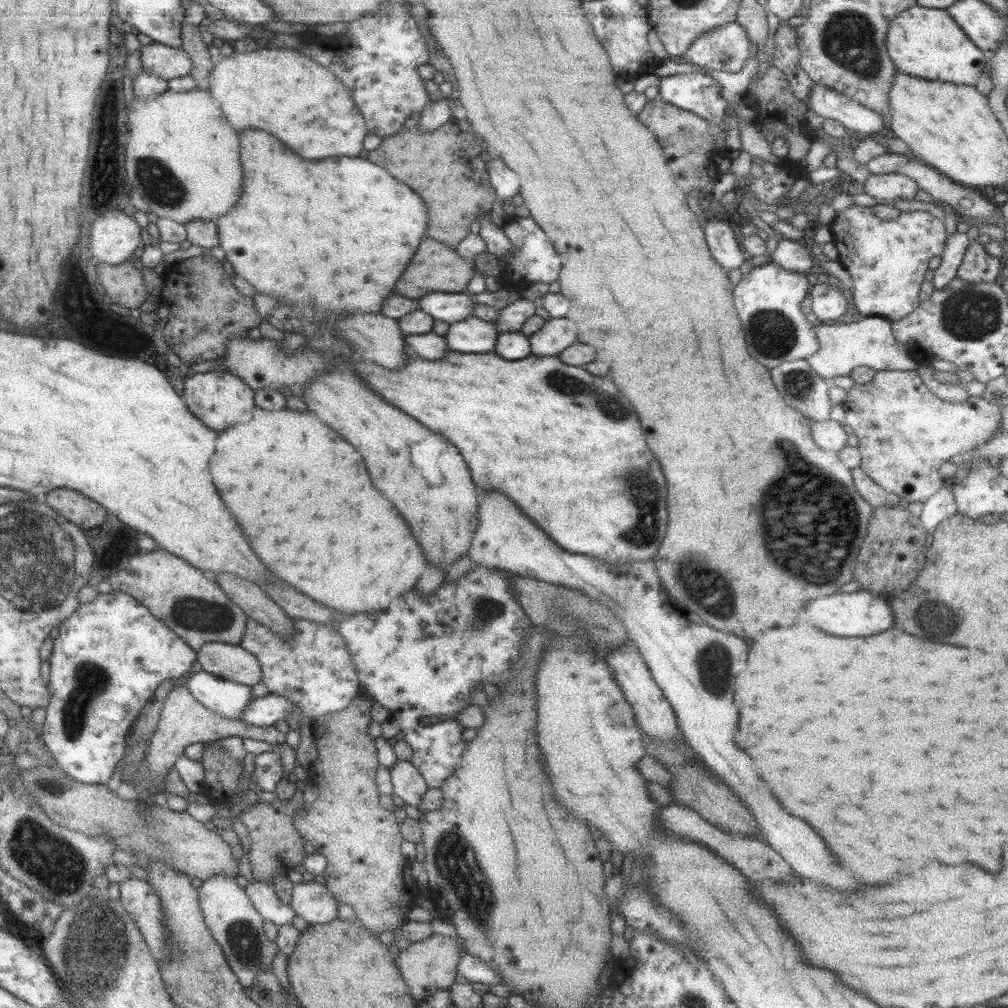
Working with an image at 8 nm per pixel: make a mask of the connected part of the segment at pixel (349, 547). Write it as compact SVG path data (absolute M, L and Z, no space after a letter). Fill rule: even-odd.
M255 407L252 414L247 424L235 424L217 434L209 472L217 494L265 568L334 612L377 612L396 596L407 594L425 570L425 558L403 518L391 512L391 502L369 482L361 454L311 412L267 412Z

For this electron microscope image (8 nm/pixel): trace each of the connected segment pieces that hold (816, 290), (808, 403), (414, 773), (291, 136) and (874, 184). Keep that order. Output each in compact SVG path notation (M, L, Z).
M835 282L819 283L809 290L808 297L811 299L811 310L817 320L823 323L830 323L831 320L839 318L845 308L847 308L847 300L841 293L841 286Z
M806 359L782 362L771 370L771 380L782 401L811 422L829 419L830 382L811 370Z
M398 760L389 771L392 793L404 803L416 807L421 796L428 790L419 771L406 760Z
M271 44L251 52L231 52L229 56L219 56L215 60L209 78L208 91L213 101L224 114L226 121L235 132L243 128L259 128L277 136L295 154L315 160L325 156L357 157L361 152L363 138L368 133L361 113L349 98L347 88L323 66L317 66L309 56L287 50L271 48Z
M880 171L871 173L863 184L863 192L867 194L867 196L873 197L877 204L889 204L889 202L899 201L916 202L914 198L917 190L919 190L919 188L911 178L895 173L882 174Z

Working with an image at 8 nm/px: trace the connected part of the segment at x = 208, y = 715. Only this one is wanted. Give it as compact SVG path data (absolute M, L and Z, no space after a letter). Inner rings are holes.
M179 685L176 688L172 687L167 693L156 726L157 730L151 735L144 757L132 780L134 789L140 790L140 788L144 788L147 793L157 793L158 784L164 780L167 771L174 768L175 761L182 755L185 746L189 746L189 744L238 736L242 739L262 740L267 744L274 745L285 742L286 737L285 733L279 732L272 725L268 727L251 726L241 722L239 719L225 718L219 713L205 708L191 696L191 693L184 685Z

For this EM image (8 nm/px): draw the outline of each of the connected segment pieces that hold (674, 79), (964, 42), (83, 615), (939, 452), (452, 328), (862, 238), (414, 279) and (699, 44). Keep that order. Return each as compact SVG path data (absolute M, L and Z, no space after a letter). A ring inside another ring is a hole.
M698 71L659 78L657 98L699 118L717 124L725 120L727 102L721 97L722 86Z
M911 5L889 23L885 44L887 55L899 73L923 81L975 86L987 65L983 52L967 39L945 9Z
M113 590L109 594L97 594L92 602L80 604L79 608L58 626L58 634L53 639L52 644L53 650L51 657L48 659L50 669L49 682L46 685L50 697L46 706L44 721L39 726L39 739L55 760L55 766L59 767L67 776L83 784L105 785L111 778L117 762L124 758L124 745L131 732L130 726L135 723L141 708L151 700L155 688L161 682L171 679L175 680L191 672L192 664L196 661L196 652L189 648L187 643L182 638L179 638L168 626L165 626L163 621L155 618L147 608L135 601L131 596Z
M876 371L866 383L853 383L846 391L843 404L843 425L857 438L860 454L859 468L883 490L893 493L897 499L909 502L925 502L942 487L939 466L956 455L966 455L973 447L993 436L997 430L1001 406L995 406L983 397L968 396L963 402L945 402L931 394L921 382L918 371Z
M467 316L448 324L447 332L442 337L452 351L479 354L492 352L498 334L494 323Z
M853 203L845 210L835 213L829 224L832 242L837 250L838 263L849 273L853 287L853 306L861 317L879 315L895 322L909 314L920 304L917 295L919 286L923 282L923 275L927 272L927 262L933 256L940 256L946 245L943 220L933 217L931 213L922 210L901 211L897 218L883 220L872 213L872 209Z
M425 238L419 242L419 246L415 248L405 270L395 280L393 292L411 299L423 296L427 294L427 291L463 293L466 290L467 281L470 281L475 271L473 261L461 258L454 249L445 248L443 244Z
M733 21L699 35L682 56L699 68L739 72L752 51L744 27Z

